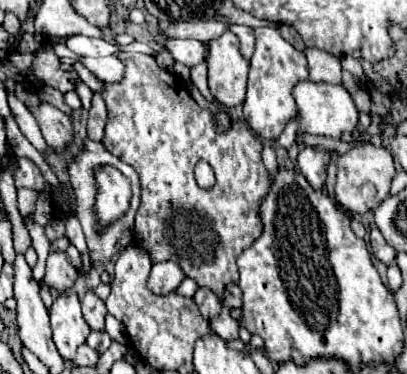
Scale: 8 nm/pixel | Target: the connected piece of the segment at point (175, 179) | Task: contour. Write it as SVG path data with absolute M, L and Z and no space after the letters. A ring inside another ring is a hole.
M119 52L117 56L127 70L121 82L105 84L103 90L107 114L117 114L117 130L105 134L103 146L119 160L133 166L141 178L141 206L135 218L133 240L149 252L153 262L179 262L185 276L193 278L199 286L213 290L221 298L225 286L239 280L235 264L237 256L261 236L259 206L269 192L269 174L261 162L261 140L245 120L233 120L227 132L217 132L213 112L197 106L185 84L175 74L161 70L153 56L139 52ZM199 160L209 162L215 172L217 182L209 190L199 188L195 182L193 170Z

